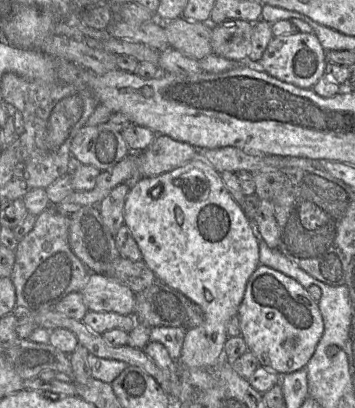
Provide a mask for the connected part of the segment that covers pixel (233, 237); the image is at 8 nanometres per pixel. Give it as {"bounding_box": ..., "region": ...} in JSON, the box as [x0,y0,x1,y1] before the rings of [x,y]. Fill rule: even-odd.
{"bounding_box":[124,158,260,368],"region":[[[195,158],[184,165],[159,176],[141,178],[138,181],[126,182],[126,184],[129,184],[130,190],[125,200],[124,223],[129,228],[136,241],[142,253],[143,261],[155,274],[158,280],[178,290],[193,303],[200,306],[204,314],[204,321],[201,325],[186,330],[178,363],[180,366],[188,368],[215,368],[224,358],[224,347],[229,338],[227,334],[227,324],[233,316],[238,315],[238,309],[243,300],[247,282],[260,264],[259,245],[249,226],[249,219],[246,217],[241,206],[227,191],[220,174],[201,158]]]}

